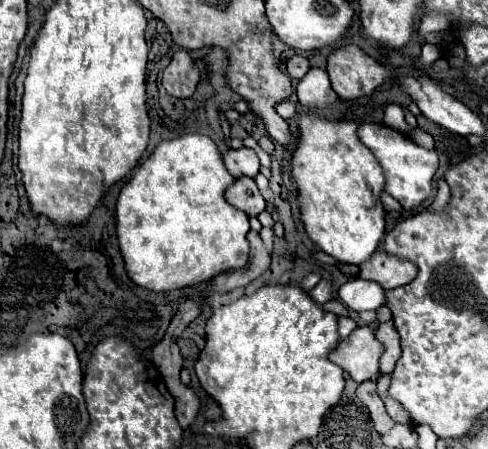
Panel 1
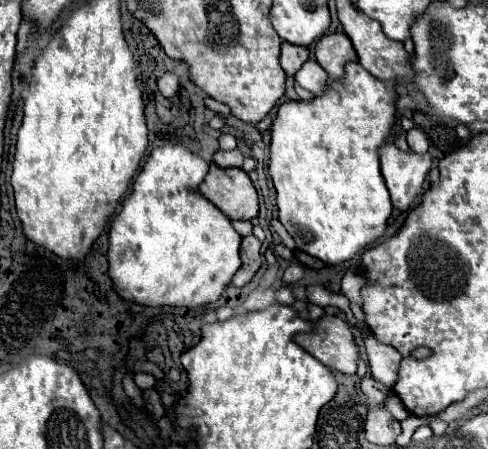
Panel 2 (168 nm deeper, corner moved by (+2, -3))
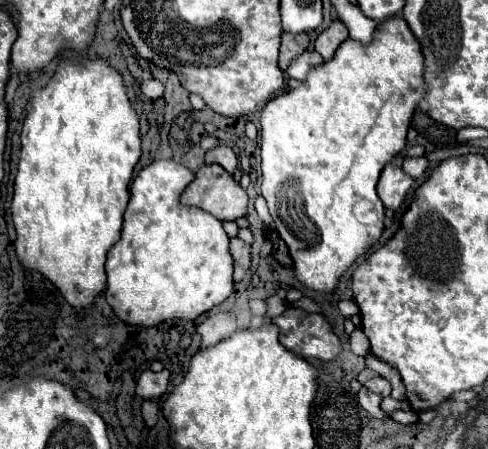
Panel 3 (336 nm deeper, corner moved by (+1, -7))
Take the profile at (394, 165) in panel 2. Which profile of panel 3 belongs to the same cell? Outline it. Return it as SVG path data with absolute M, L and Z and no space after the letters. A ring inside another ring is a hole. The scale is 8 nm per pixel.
M387 164L381 172L381 178L379 178L379 184L377 184L377 192L379 192L379 198L383 200L385 208L391 208L391 210L399 210L399 206L403 204L409 188L413 186L413 178L403 172L401 166L395 166L395 164Z

